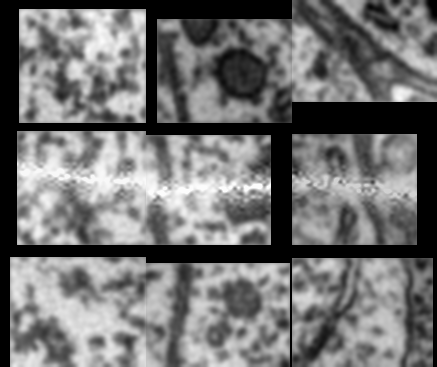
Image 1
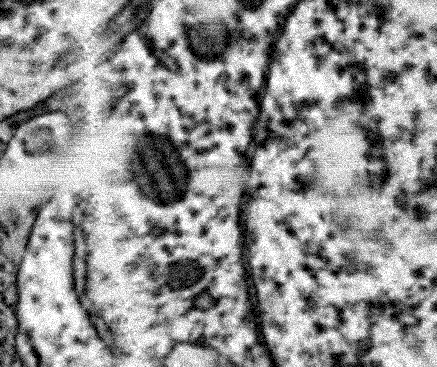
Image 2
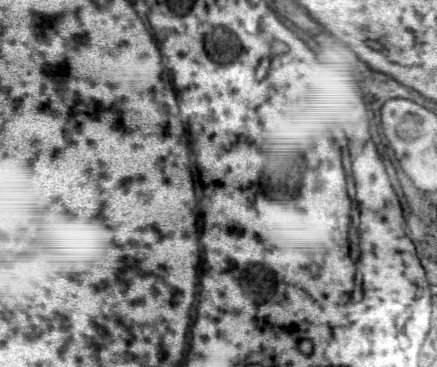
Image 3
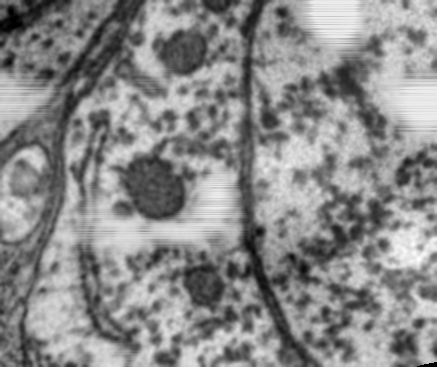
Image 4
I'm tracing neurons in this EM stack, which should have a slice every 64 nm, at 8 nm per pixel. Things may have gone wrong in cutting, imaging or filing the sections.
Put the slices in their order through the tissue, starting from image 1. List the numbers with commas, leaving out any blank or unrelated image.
1, 2, 4, 3

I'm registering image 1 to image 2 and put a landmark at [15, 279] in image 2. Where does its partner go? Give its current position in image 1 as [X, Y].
[412, 284]

